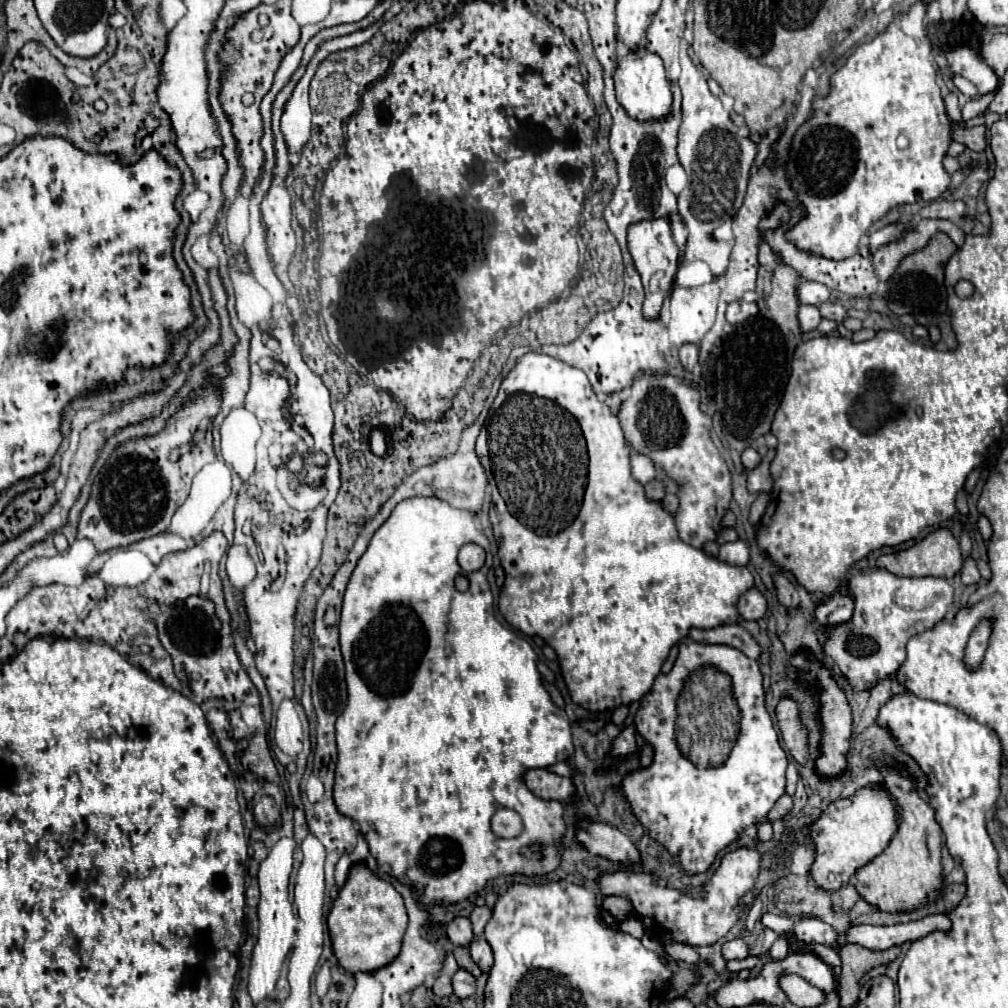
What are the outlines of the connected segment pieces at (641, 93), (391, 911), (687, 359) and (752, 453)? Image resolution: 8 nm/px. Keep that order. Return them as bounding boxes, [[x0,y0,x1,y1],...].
[[613,47,671,119],[327,863,407,971],[679,345,697,371],[741,447,761,469]]

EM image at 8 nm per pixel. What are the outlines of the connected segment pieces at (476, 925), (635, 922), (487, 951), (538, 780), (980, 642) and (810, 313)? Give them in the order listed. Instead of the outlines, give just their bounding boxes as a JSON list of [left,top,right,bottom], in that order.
[[469,907,491,937],[619,917,643,939],[469,937,493,971],[523,769,573,801],[965,621,991,669],[799,305,821,331]]

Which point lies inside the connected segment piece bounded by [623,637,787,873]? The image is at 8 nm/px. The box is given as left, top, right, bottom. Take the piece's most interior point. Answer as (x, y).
(694, 811)

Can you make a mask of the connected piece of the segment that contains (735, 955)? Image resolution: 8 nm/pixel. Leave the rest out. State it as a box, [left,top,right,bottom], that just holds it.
[721,939,747,959]

